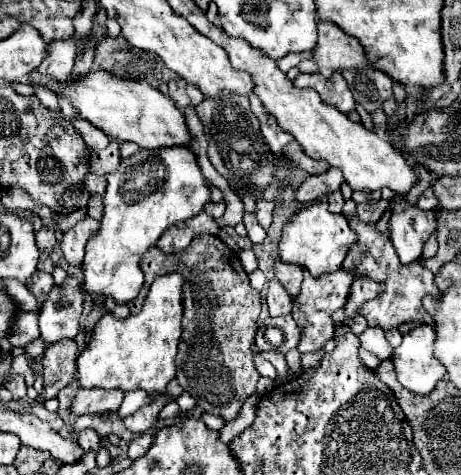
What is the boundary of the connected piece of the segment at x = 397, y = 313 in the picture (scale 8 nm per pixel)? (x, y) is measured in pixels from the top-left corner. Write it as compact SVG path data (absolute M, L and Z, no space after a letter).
M357 216L351 218L349 222L351 222L351 228L357 232L359 240L355 246L351 246L351 252L347 252L347 260L343 262L343 268L351 268L351 272L355 274L365 272L365 276L373 276L373 280L385 282L385 292L373 300L367 300L359 310L359 314L367 318L369 326L379 326L383 330L391 330L401 326L403 322L413 322L413 320L433 324L431 314L423 308L425 296L433 296L433 298L441 296L437 284L433 282L433 274L427 268L423 268L419 260L415 260L415 264L409 264L409 266L399 264L399 258L395 254L395 248L389 236L379 234L373 228L373 224L361 222Z

